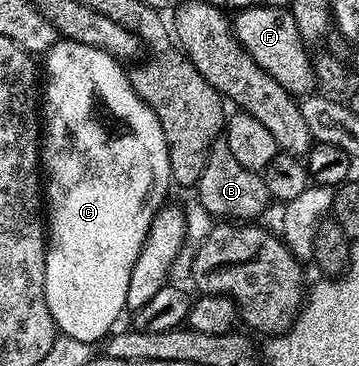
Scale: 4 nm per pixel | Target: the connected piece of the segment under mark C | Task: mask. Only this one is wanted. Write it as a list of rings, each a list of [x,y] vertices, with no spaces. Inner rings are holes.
[[[58,38],[55,39],[50,51],[45,53],[44,60],[46,60],[46,76],[44,72],[44,91],[40,96],[40,116],[44,121],[44,139],[40,144],[40,172],[44,177],[44,212],[48,217],[44,298],[61,335],[76,338],[76,342],[97,345],[115,331],[114,323],[121,318],[122,312],[127,311],[125,299],[128,295],[132,268],[136,265],[137,256],[144,246],[145,239],[148,238],[149,227],[152,226],[154,216],[167,203],[166,191],[172,188],[168,142],[164,142],[164,130],[160,130],[160,122],[154,111],[141,100],[136,90],[132,90],[127,69],[122,69],[125,67],[108,54],[104,54],[104,50],[96,50],[96,46],[84,46],[84,42]]]

